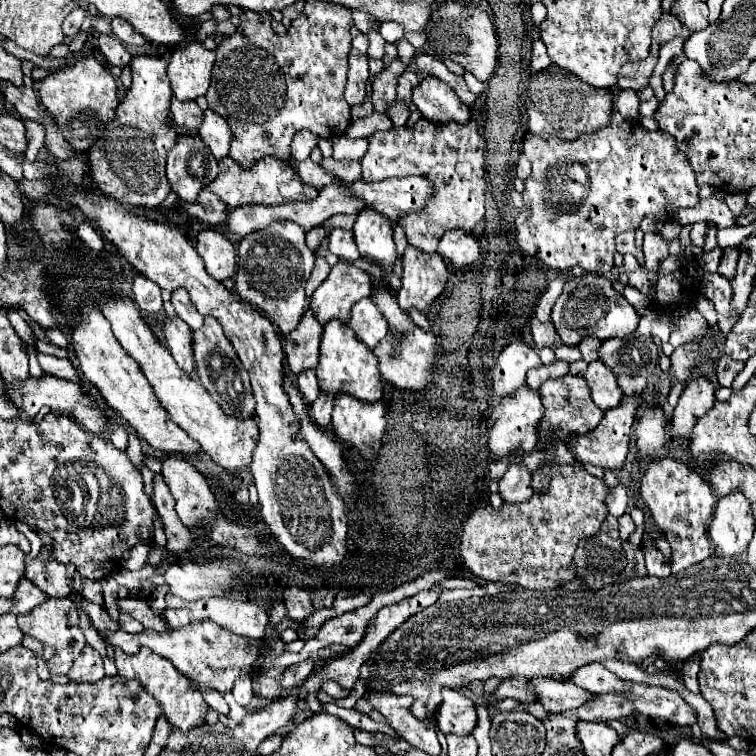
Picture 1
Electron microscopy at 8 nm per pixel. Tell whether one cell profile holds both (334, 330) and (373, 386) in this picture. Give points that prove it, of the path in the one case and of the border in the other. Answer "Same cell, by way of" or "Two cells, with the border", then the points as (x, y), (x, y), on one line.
Same cell, by way of (362, 365)

